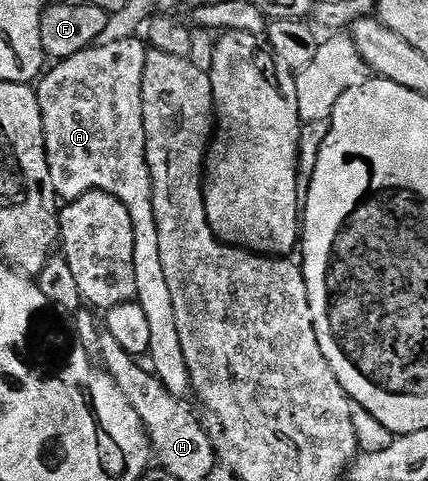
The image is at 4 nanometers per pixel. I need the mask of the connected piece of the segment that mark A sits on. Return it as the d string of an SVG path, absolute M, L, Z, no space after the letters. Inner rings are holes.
M134 38L124 40L123 42L111 42L110 44L96 43L91 48L84 48L79 54L75 54L71 58L54 63L40 77L39 83L36 85L37 102L36 111L41 111L41 132L45 135L43 146L47 150L47 162L51 170L51 182L55 186L58 197L62 201L75 201L88 192L108 192L115 199L125 196L125 192L129 192L129 204L126 206L130 212L131 222L134 224L134 264L135 264L135 282L137 283L136 303L143 306L143 314L147 314L147 323L151 329L151 346L147 353L148 359L153 359L151 363L152 371L157 379L163 382L163 386L178 398L185 398L190 395L191 385L189 383L189 371L187 370L187 362L183 358L183 346L179 342L179 330L175 326L175 310L171 302L171 290L167 290L167 282L163 278L163 262L159 262L159 230L155 222L155 214L149 216L149 207L153 205L153 184L141 184L141 180L145 180L145 175L149 172L137 172L137 168L129 168L129 172L121 172L121 168L117 168L117 164L137 164L137 160L141 160L141 135L145 133L147 126L143 122L143 106L141 105L141 83L143 82L143 70L145 69L145 57L147 55L147 44L144 39ZM121 180L129 180L129 188L121 188Z

